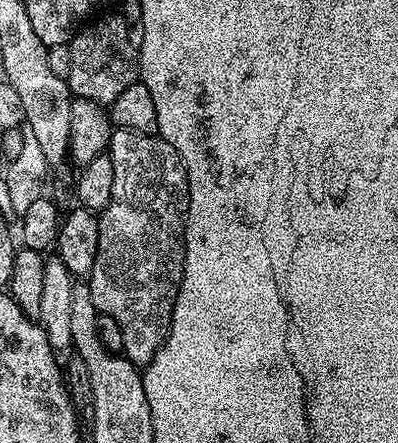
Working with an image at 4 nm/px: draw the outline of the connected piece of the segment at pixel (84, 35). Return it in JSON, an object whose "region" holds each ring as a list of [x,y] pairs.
{"region":[[[115,16],[89,20],[68,42],[70,75],[66,80],[73,98],[90,99],[108,107],[138,80],[138,45],[134,37],[132,41],[133,30],[123,16]]]}

